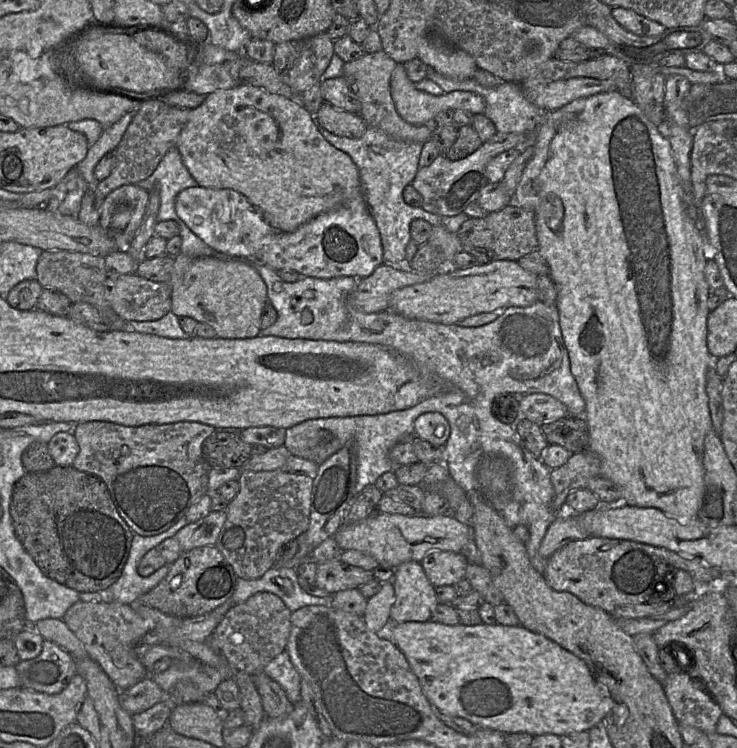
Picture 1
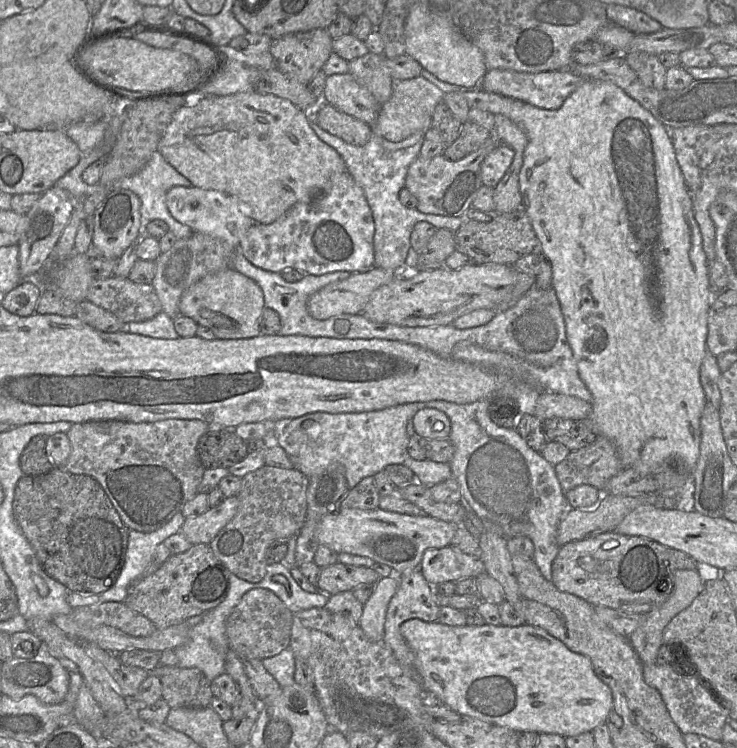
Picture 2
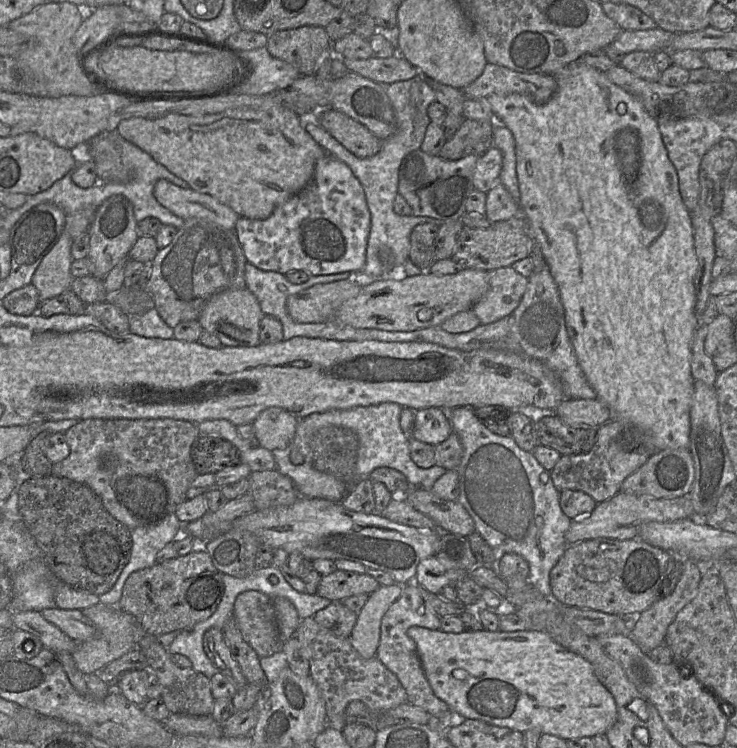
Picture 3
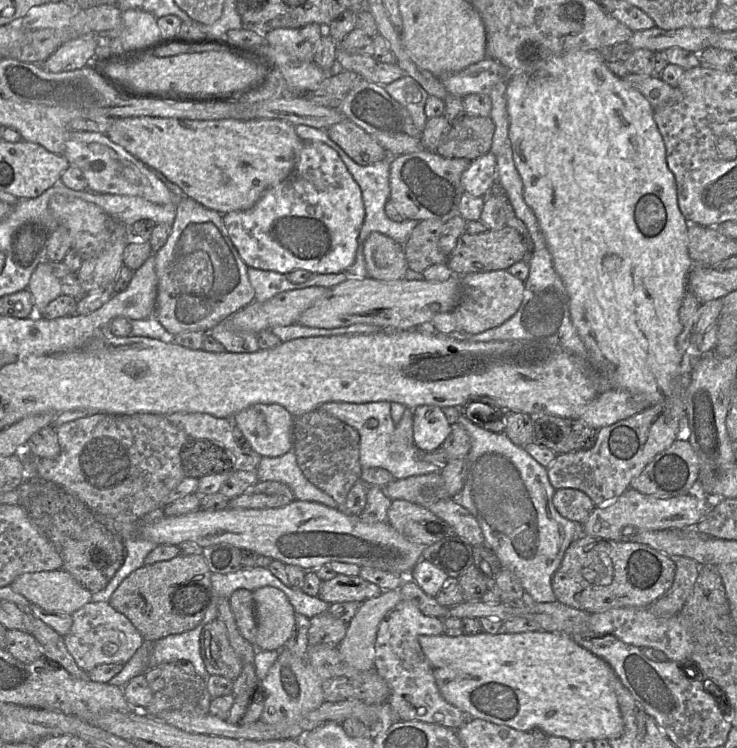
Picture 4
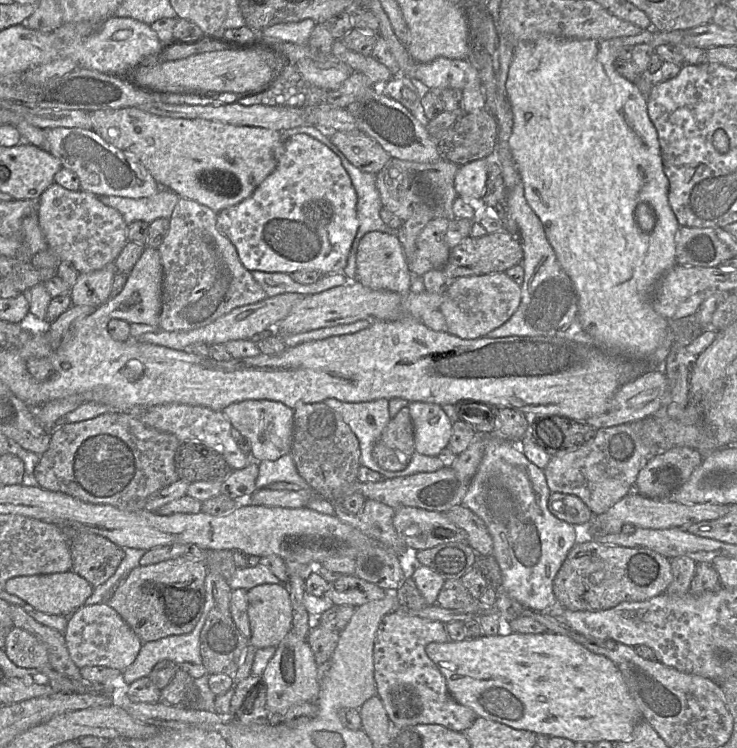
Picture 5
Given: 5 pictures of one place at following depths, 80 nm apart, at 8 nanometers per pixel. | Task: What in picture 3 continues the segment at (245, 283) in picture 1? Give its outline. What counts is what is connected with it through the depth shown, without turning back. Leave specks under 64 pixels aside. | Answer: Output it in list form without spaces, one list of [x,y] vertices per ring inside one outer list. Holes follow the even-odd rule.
[[[227,289],[214,294],[206,301],[198,321],[203,330],[220,340],[222,346],[251,347],[261,343],[259,330],[263,316],[257,298],[249,289]]]

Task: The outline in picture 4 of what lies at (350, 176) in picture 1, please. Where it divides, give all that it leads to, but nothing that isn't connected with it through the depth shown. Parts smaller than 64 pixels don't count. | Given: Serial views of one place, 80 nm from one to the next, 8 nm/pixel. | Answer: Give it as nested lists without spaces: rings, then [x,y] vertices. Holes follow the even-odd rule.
[[[151,116],[125,117],[116,120],[106,132],[108,138],[126,151],[141,160],[152,170],[160,172],[169,181],[178,185],[188,198],[195,200],[208,209],[217,211],[221,215],[233,211],[242,211],[252,208],[261,195],[270,187],[284,181],[293,171],[303,140],[296,134],[295,126],[280,119],[252,119],[252,120],[190,120],[178,118],[162,118]]]

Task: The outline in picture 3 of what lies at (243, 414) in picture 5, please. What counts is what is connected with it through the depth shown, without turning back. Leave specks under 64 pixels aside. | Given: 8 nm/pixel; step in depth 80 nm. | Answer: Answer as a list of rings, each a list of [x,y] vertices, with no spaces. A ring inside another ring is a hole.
[[[279,407],[263,410],[251,423],[259,446],[270,451],[284,449],[294,440],[299,419]]]

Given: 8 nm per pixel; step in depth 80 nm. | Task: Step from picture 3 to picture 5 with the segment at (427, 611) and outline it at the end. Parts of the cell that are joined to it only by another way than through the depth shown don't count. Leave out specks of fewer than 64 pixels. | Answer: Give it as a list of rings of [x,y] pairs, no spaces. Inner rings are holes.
[[[396,608],[396,610],[390,612],[389,614],[383,617],[383,619],[381,620],[379,624],[379,627],[378,627],[378,630],[375,636],[374,649],[373,649],[374,681],[375,681],[375,686],[376,686],[376,695],[382,701],[382,704],[385,708],[387,716],[390,720],[391,726],[405,727],[405,726],[412,726],[412,725],[417,725],[417,724],[437,724],[437,725],[441,725],[452,731],[465,732],[473,724],[475,719],[478,717],[470,708],[459,704],[450,695],[447,689],[445,678],[443,677],[443,675],[438,670],[437,666],[428,657],[426,653],[426,646],[429,643],[431,642],[445,643],[448,641],[450,641],[450,638],[446,630],[446,624],[440,621],[424,619],[424,618],[420,618],[417,616],[411,616],[411,615],[408,615],[401,608]]]

